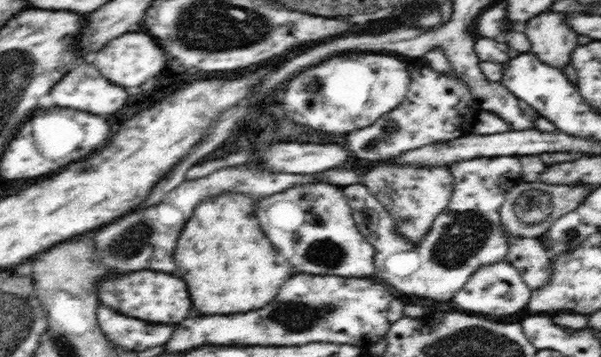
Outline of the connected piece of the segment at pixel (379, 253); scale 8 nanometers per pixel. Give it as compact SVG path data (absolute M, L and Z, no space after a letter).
M500 156L454 162L448 166L454 179L448 206L434 218L428 234L414 244L395 231L395 222L388 211L368 189L360 184L343 186L356 228L374 247L376 280L394 286L406 296L431 300L453 298L474 271L485 264L506 261L507 233L501 221L501 209L506 193L521 181L520 158Z

